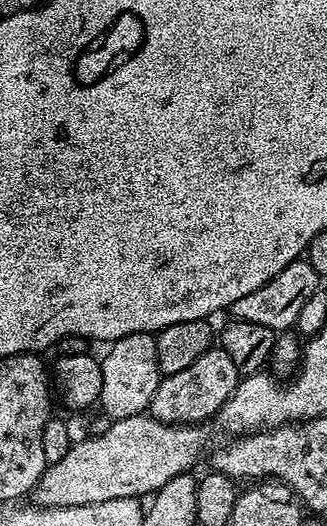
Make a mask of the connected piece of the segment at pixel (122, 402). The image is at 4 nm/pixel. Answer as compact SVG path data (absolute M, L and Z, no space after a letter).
M133 333L113 342L107 348L110 350L106 357L101 358L102 386L98 400L101 412L108 414L114 422L143 416L149 410L150 401L164 376L158 366L157 342L157 336L153 333Z

